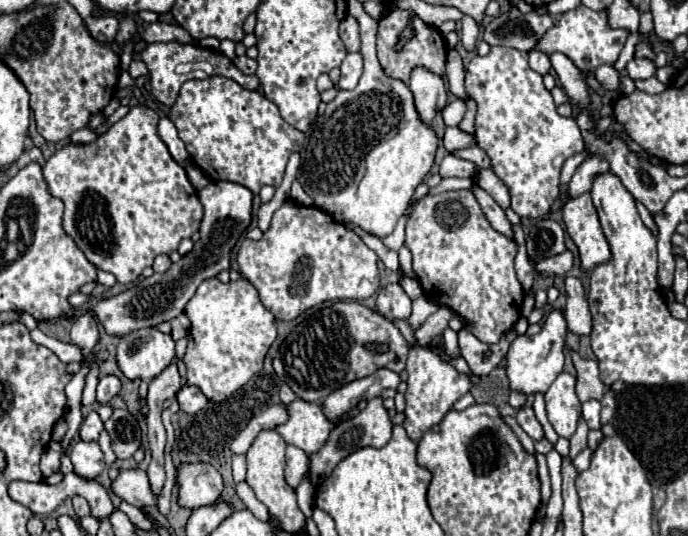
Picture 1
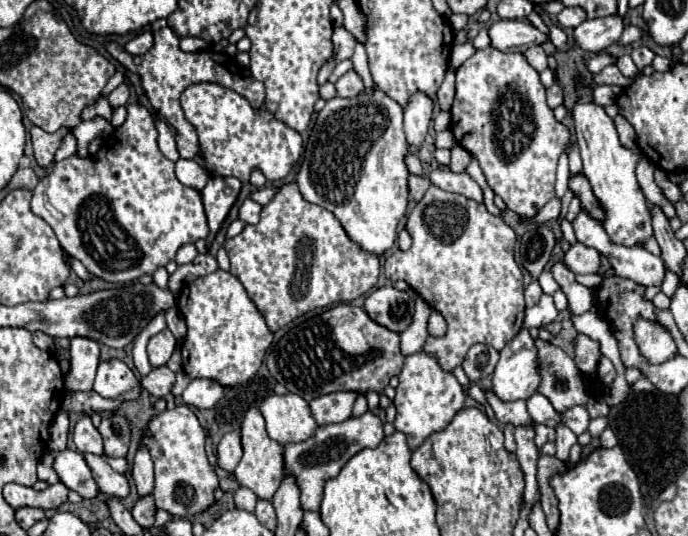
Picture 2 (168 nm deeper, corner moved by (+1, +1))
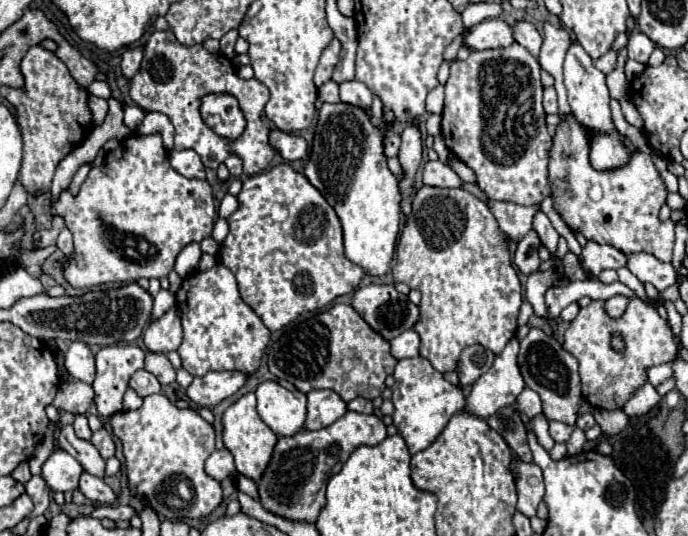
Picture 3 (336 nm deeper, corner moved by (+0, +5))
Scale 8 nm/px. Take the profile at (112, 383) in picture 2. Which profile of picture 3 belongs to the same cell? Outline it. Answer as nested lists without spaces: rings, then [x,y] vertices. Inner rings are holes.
[[[108,345],[96,353],[94,403],[98,415],[110,417],[122,411],[128,379],[144,367],[144,351],[138,345]]]

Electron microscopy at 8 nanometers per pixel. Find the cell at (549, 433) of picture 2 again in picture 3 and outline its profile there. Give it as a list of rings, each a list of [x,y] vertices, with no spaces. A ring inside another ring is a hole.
[[[550,421],[550,435],[556,443],[566,443],[570,439],[574,431],[574,425],[566,425],[566,423],[558,423],[558,421]]]

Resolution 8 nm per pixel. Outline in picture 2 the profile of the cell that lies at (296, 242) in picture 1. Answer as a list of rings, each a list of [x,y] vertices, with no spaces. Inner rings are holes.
[[[287,183],[277,191],[273,201],[263,207],[261,221],[257,225],[247,225],[243,233],[227,239],[225,251],[231,259],[231,273],[243,283],[255,307],[265,315],[271,331],[281,329],[295,317],[317,307],[351,303],[373,289],[379,279],[379,257],[369,255],[369,251],[361,251],[361,247],[349,239],[339,219],[327,209],[305,201],[295,183]]]

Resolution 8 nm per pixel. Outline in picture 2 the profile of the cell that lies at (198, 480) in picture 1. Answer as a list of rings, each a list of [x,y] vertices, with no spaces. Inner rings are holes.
[[[177,405],[163,411],[149,421],[151,437],[145,435],[141,441],[149,447],[155,463],[155,505],[157,509],[169,511],[173,517],[191,519],[197,513],[213,505],[213,491],[219,485],[215,469],[211,467],[205,453],[205,433],[187,405]]]

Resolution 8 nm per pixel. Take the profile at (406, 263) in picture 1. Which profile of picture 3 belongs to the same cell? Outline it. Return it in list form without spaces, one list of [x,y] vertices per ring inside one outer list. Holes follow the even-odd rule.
[[[406,127],[402,133],[402,145],[398,151],[398,161],[402,167],[400,177],[400,195],[402,195],[402,211],[404,215],[410,215],[412,205],[412,189],[414,189],[414,175],[418,171],[418,165],[422,161],[422,139],[418,127]]]

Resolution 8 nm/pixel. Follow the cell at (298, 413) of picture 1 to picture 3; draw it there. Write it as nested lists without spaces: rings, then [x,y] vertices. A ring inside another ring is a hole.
[[[264,381],[256,389],[258,415],[276,435],[294,435],[306,421],[306,395],[288,391],[276,381]]]

